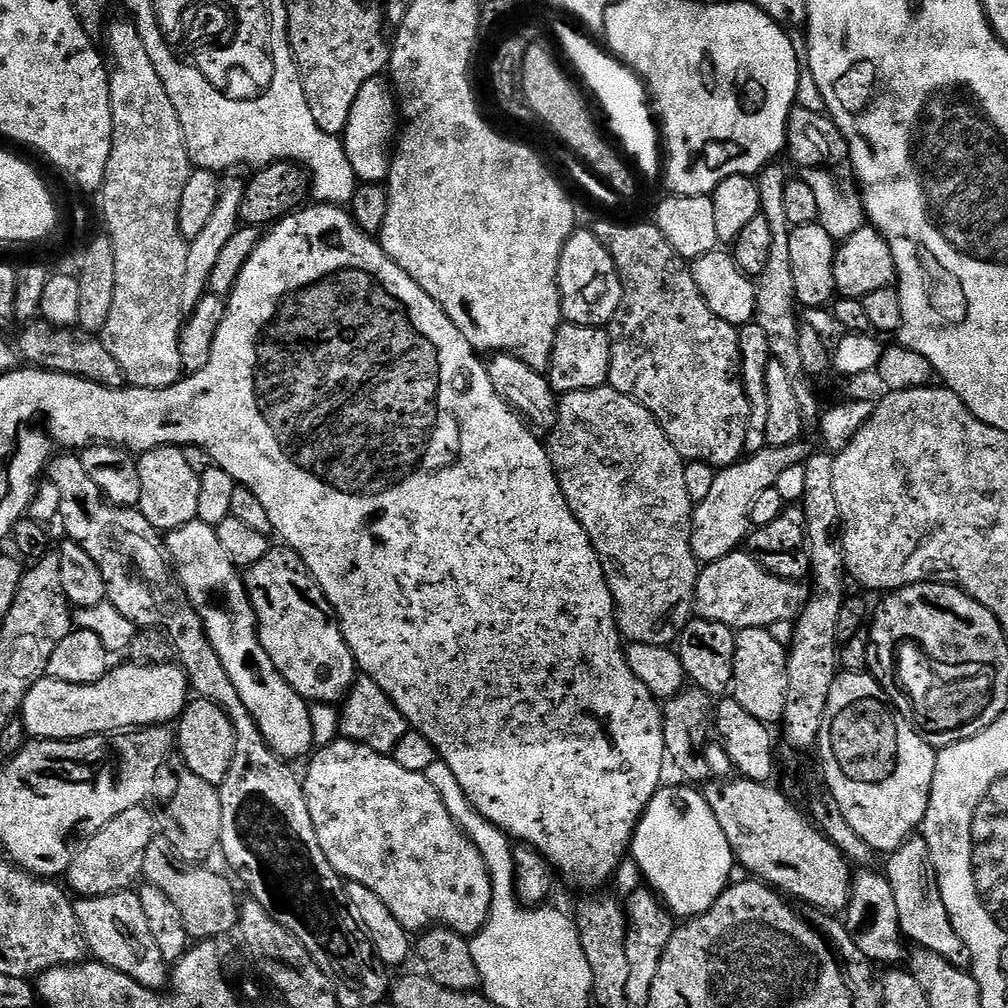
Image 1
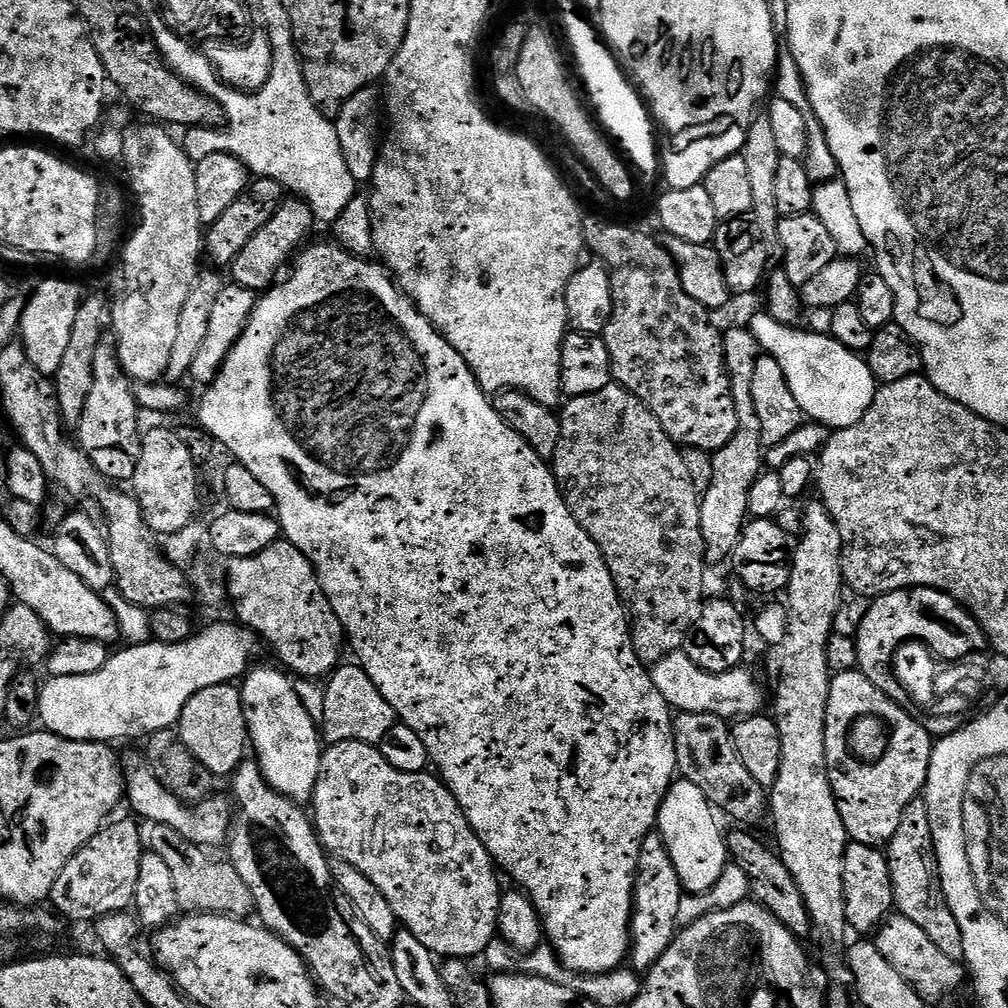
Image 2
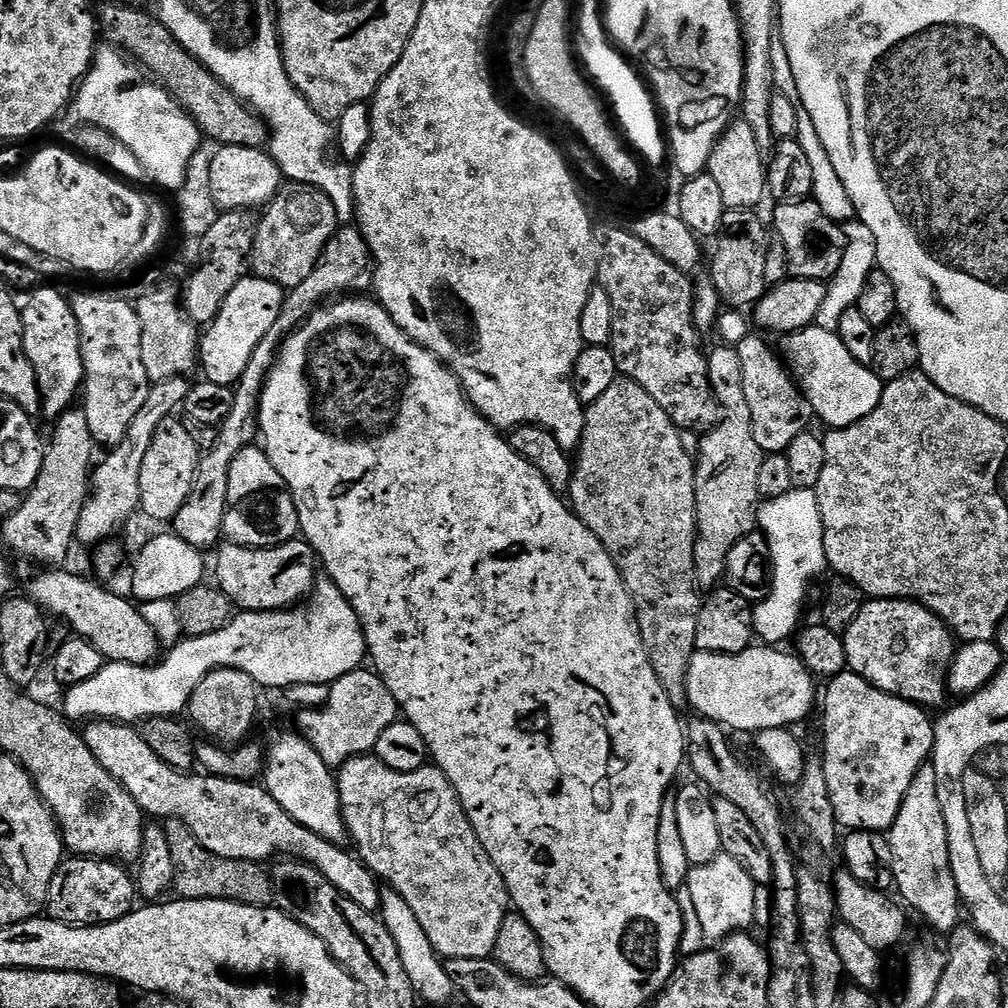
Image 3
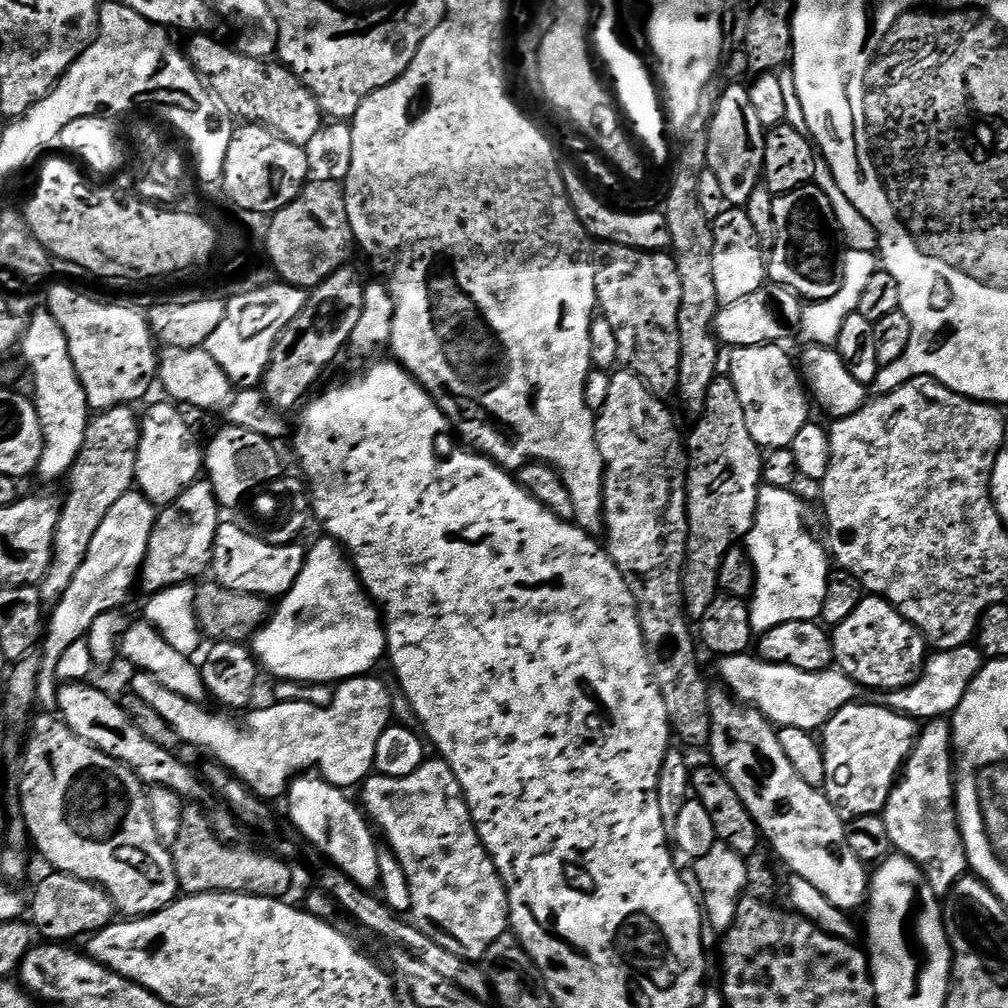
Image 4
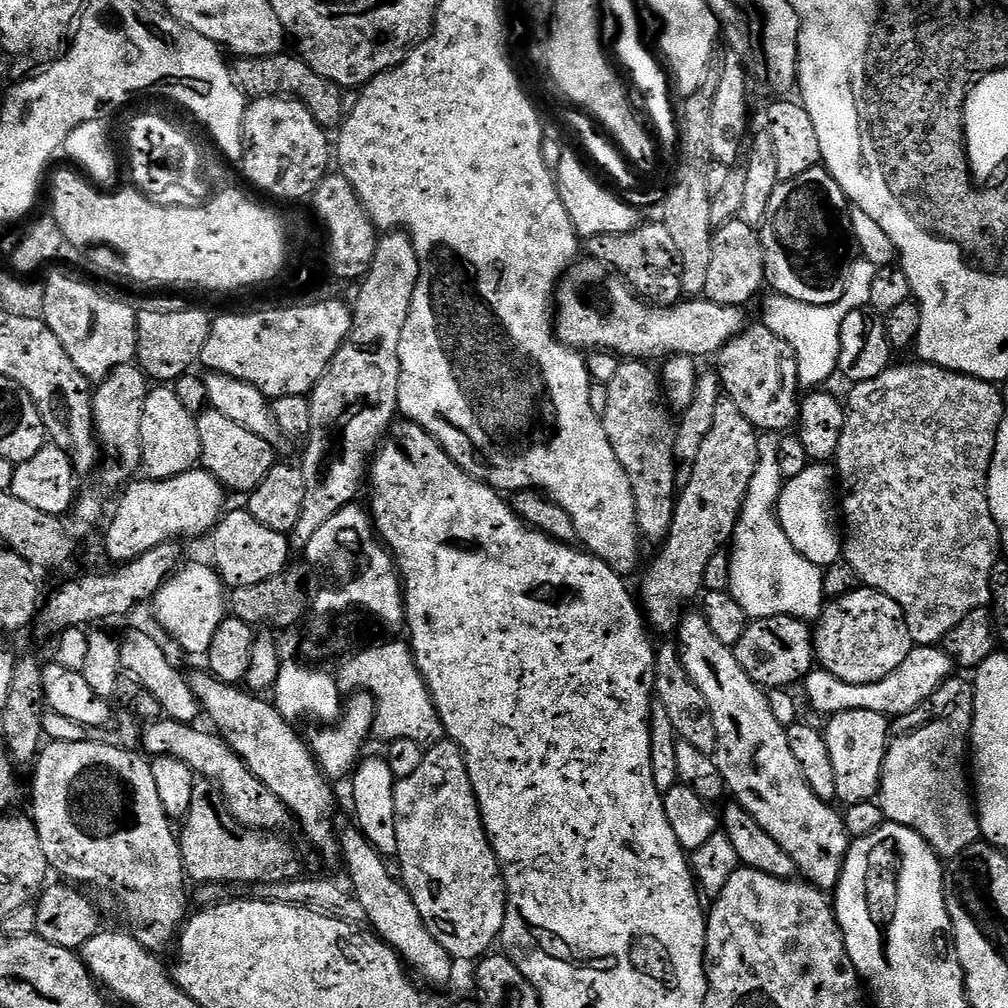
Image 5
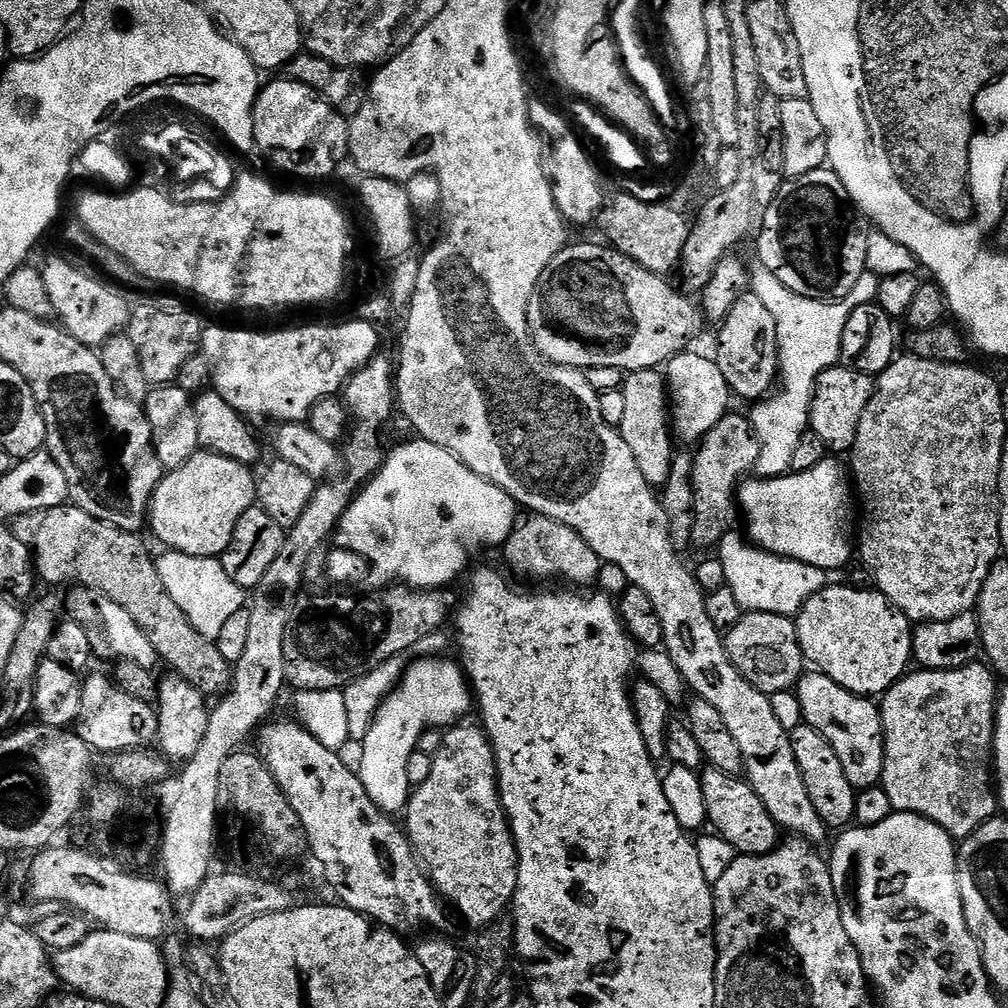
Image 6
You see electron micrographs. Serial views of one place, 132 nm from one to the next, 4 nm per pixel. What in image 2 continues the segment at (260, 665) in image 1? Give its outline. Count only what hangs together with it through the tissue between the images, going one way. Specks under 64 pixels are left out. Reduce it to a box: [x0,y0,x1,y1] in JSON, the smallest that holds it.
[242,667,321,802]

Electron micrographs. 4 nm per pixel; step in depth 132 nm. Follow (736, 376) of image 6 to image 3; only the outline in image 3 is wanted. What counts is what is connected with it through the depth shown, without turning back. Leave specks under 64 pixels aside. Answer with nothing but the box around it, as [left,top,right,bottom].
[735,334,814,454]

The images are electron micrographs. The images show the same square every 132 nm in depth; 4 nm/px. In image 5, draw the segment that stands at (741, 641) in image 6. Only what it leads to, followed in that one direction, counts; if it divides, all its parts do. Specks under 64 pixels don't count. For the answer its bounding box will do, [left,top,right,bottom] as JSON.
[734,616,816,690]

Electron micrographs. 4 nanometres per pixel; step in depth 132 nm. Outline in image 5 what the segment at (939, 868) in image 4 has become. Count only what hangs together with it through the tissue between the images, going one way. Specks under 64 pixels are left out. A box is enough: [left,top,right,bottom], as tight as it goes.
[878,678,981,861]

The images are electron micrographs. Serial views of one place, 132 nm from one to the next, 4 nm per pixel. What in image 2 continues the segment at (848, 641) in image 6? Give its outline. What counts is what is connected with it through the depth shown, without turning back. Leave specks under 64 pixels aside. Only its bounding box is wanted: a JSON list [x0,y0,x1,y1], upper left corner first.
[855,588,987,704]

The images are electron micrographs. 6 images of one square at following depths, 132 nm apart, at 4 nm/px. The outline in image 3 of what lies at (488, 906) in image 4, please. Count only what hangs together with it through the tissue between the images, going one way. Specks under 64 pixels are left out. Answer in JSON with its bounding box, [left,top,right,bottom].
[335,754,510,960]

